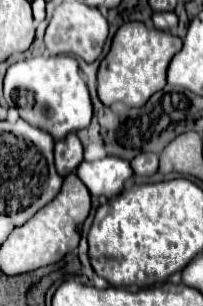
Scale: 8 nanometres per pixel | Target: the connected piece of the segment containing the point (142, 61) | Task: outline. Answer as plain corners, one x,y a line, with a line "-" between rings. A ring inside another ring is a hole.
143,22
123,24
111,44
109,54
103,58
97,72
99,100
109,106
113,102
125,102
127,106
143,106
155,92
165,86
165,72
171,58
181,50
181,38
169,32
147,28

